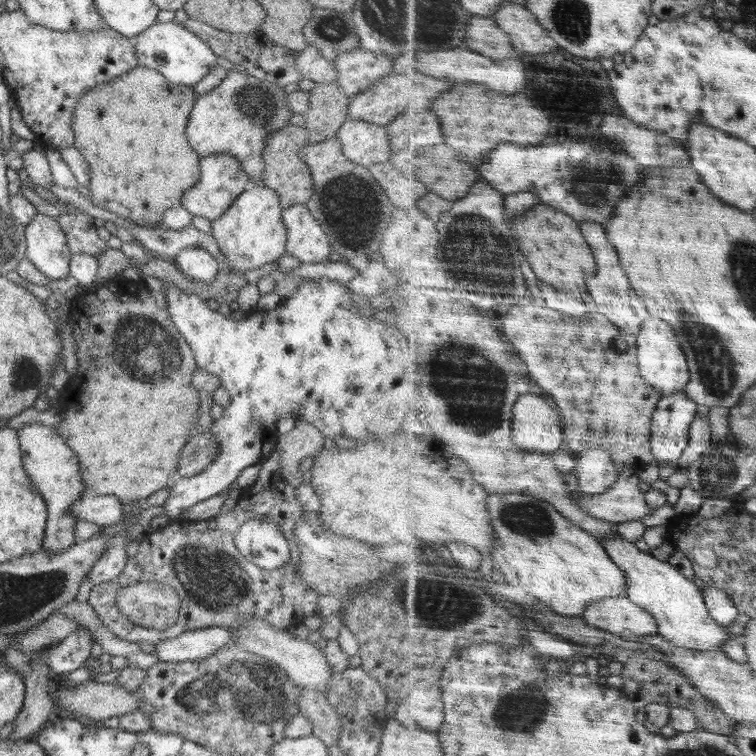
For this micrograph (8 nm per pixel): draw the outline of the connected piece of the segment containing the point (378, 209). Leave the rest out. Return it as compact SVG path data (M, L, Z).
M336 137L309 143L298 150L298 155L310 167L314 183L314 194L305 205L328 235L332 250L348 258L348 262L357 268L380 260L382 256L378 246L396 206L390 202L368 168L349 161L342 152L342 143Z

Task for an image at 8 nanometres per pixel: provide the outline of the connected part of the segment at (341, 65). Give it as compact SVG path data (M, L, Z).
M364 48L339 54L332 63L338 71L336 81L350 98L356 97L378 80L382 80L384 76L390 75L393 72L392 68L394 68L394 59L388 58L385 53L376 54Z

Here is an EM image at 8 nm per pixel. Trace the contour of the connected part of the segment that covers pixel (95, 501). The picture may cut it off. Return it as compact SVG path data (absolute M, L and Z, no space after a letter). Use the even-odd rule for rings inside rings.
M85 493L76 504L72 504L70 513L74 519L94 522L100 527L120 523L124 514L124 504L114 495L94 495Z

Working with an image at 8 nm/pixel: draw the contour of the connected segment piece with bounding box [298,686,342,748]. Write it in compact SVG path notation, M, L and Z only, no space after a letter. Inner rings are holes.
M300 689L298 694L298 707L300 713L308 717L312 723L312 735L324 741L329 748L338 745L338 736L342 730L342 723L338 711L327 701L327 696L316 690Z

